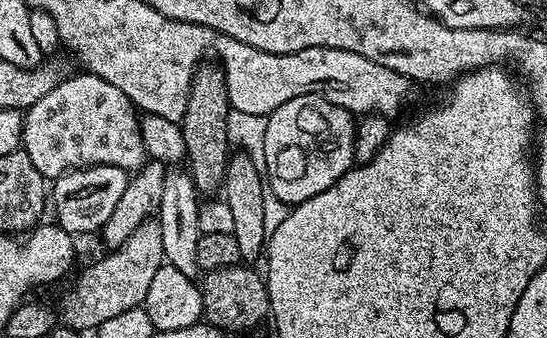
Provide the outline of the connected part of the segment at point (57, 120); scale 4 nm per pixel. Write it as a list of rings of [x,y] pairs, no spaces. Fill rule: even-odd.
[[[79,71],[79,76],[67,75],[40,102],[36,102],[24,112],[24,134],[22,148],[32,158],[32,164],[47,181],[53,182],[68,170],[91,168],[92,166],[120,166],[126,173],[147,163],[148,155],[142,137],[140,112],[135,104],[124,94],[124,90],[116,90],[112,82],[104,82],[104,78],[93,76],[91,72]]]

